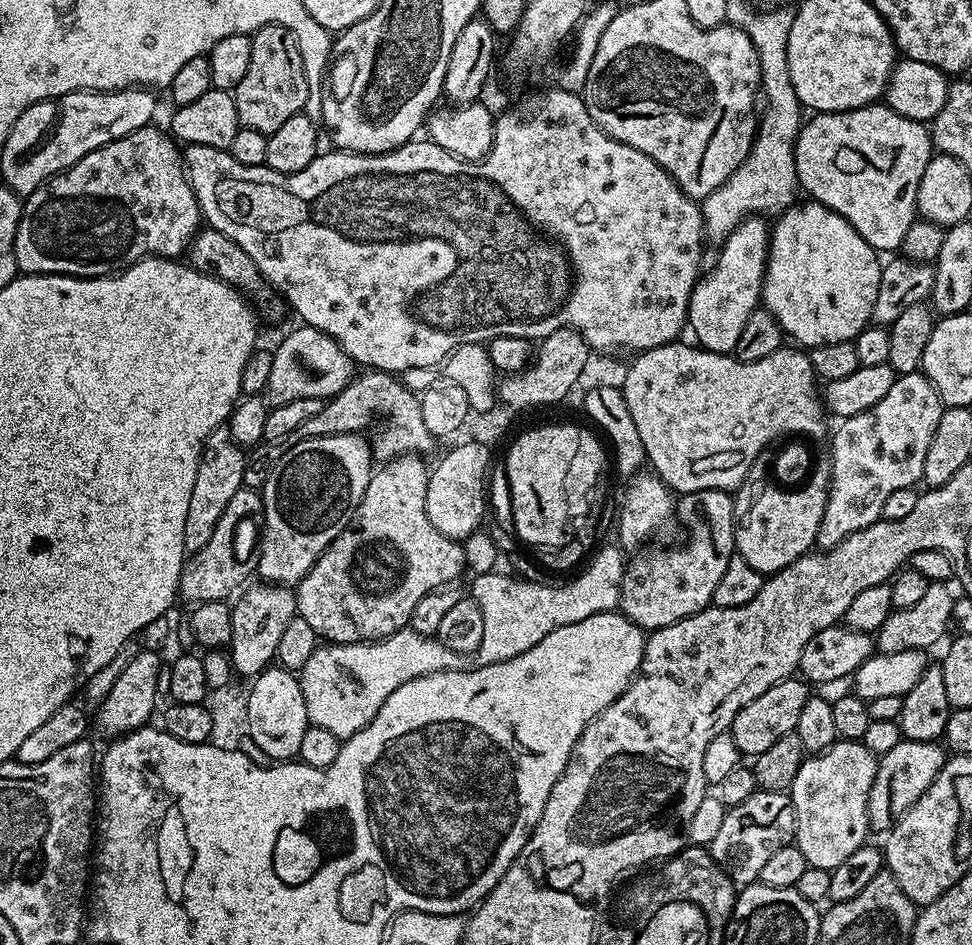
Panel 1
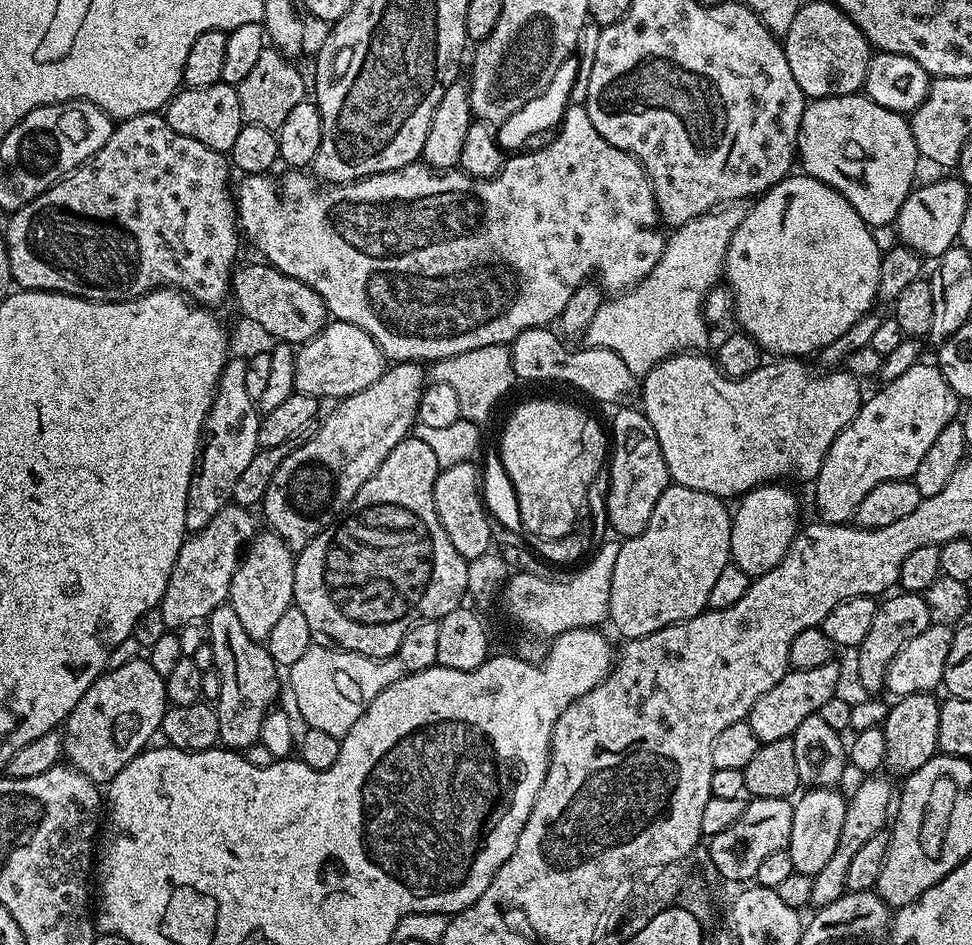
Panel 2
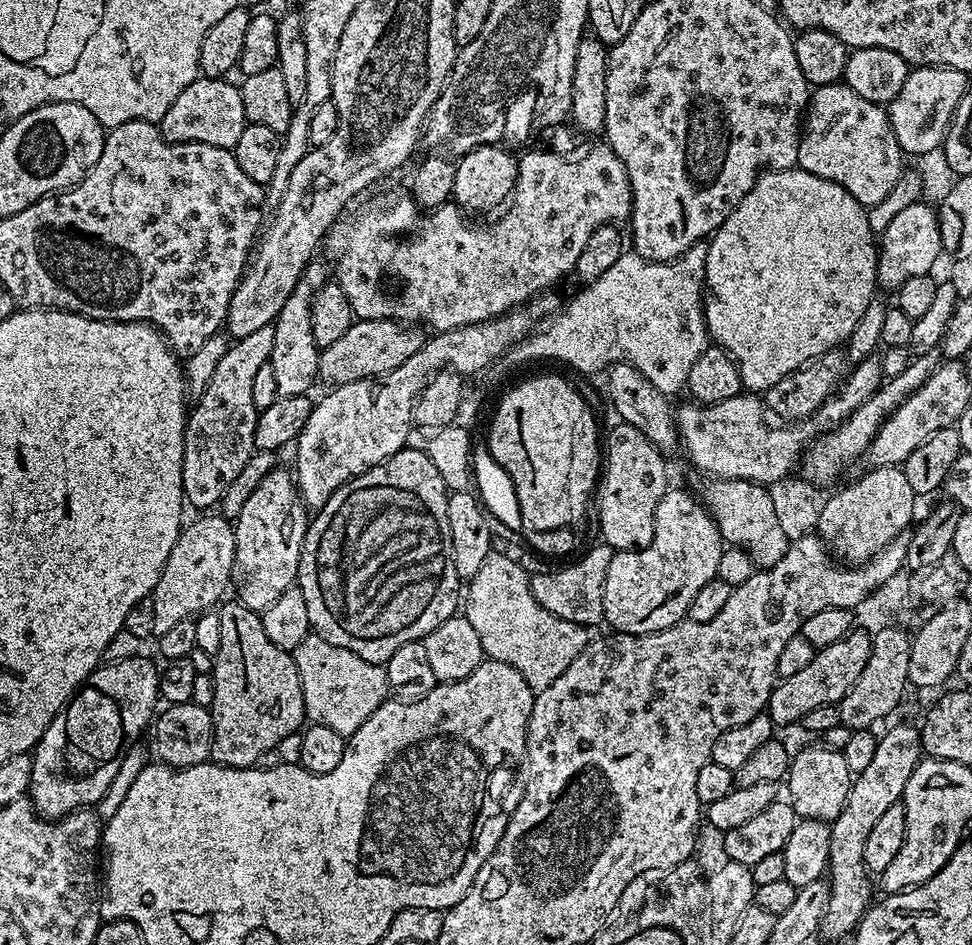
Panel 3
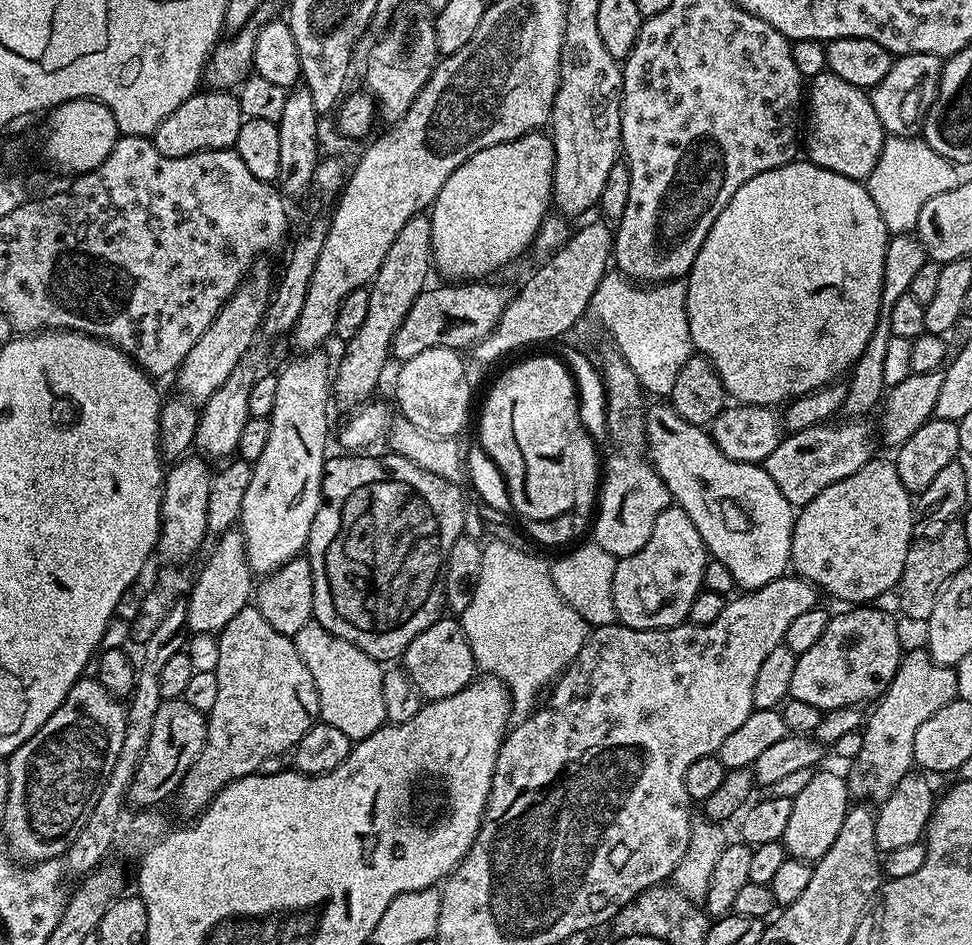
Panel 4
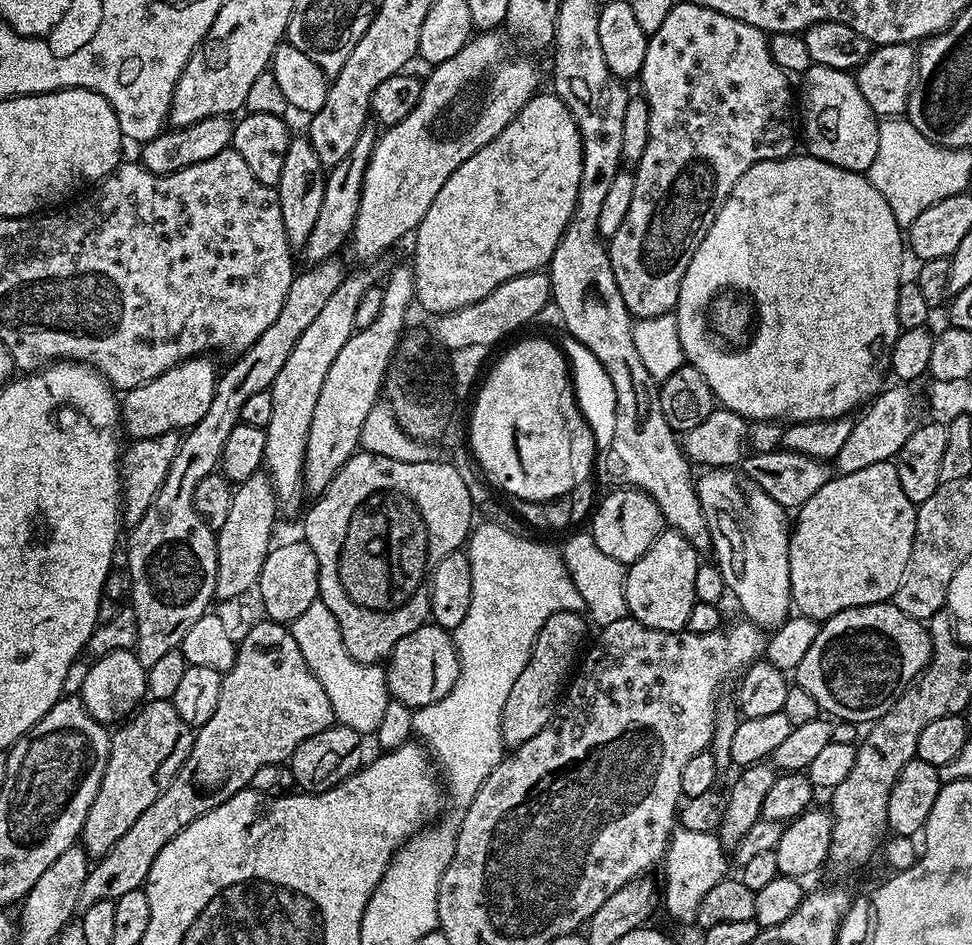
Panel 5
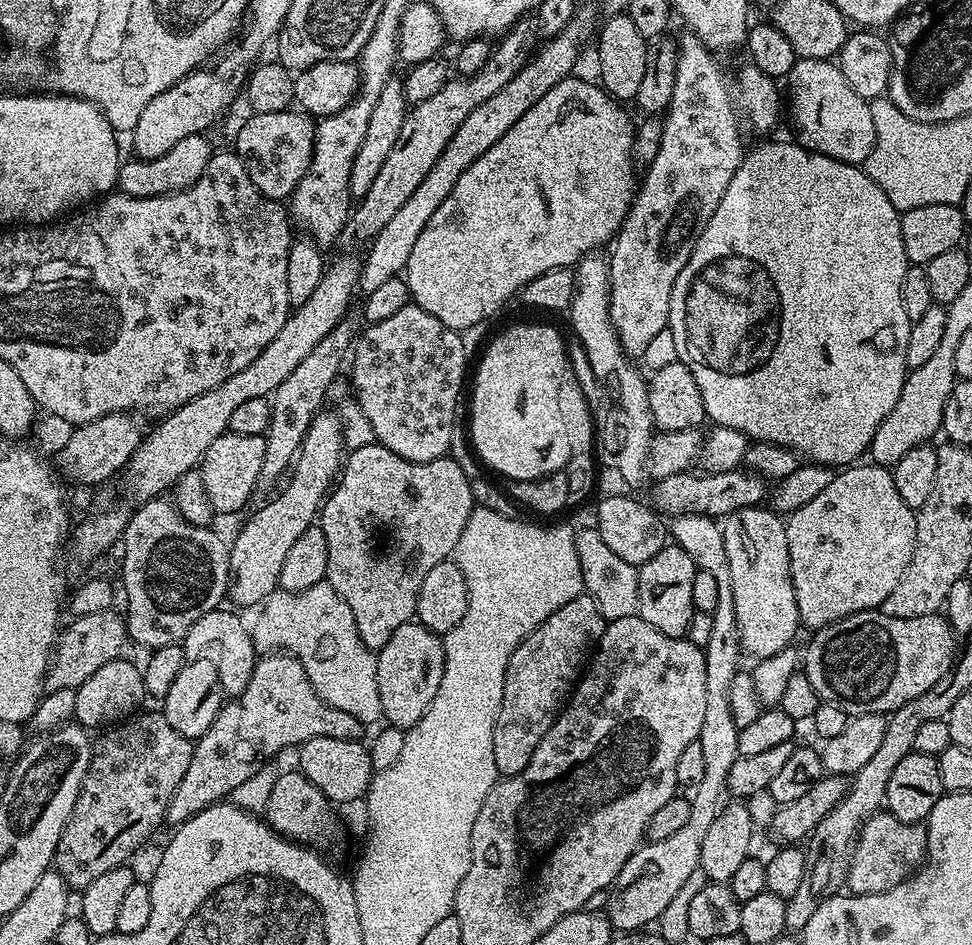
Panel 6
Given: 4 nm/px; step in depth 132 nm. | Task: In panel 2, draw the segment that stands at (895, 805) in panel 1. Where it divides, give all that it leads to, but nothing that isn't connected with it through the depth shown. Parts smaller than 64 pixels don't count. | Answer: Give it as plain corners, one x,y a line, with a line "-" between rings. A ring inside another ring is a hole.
884,774
865,775
861,779
864,781
853,790
852,796
850,792
847,797
846,819
842,822
842,835
838,837
838,846
834,849
830,862
826,862
826,866
822,866
822,870
818,870
818,874
812,877
812,904
817,909
825,908
827,904
844,895
846,873
854,854
858,854
858,849
869,838
874,838
874,834
885,831
894,808
894,788
892,792
892,784
887,778
889,779

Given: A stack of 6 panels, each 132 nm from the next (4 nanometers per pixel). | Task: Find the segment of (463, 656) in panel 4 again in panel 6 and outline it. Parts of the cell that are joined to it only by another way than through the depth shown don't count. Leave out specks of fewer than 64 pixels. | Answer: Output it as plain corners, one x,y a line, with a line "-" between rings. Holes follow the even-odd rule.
419,622
398,626
390,634
390,642
376,652
378,666
378,698
382,702
382,716
389,725
410,729
426,714
438,686
442,686
444,669
444,641

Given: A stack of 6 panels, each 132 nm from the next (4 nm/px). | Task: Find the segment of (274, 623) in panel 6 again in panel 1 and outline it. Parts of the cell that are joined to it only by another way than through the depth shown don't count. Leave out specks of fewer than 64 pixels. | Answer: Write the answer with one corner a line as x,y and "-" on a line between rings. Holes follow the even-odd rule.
411,626
384,640
373,640
367,644
328,642
323,646
317,646
314,654
310,654
306,666
298,674
309,725
322,730
330,730
330,734
341,738
358,734
358,730
367,726
374,718
374,714
382,710
382,702
386,702
386,698
390,698
390,694
394,694
398,686
419,676
429,676
432,672
450,672
459,669
461,664
462,657
454,650
447,648
440,639
418,634

